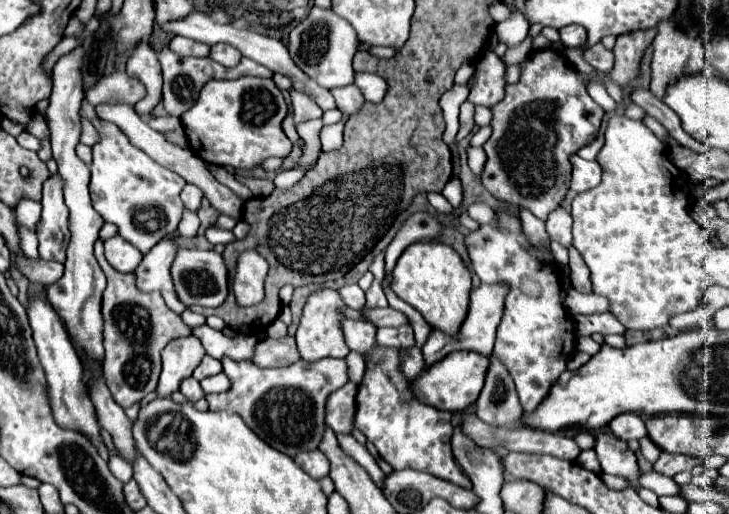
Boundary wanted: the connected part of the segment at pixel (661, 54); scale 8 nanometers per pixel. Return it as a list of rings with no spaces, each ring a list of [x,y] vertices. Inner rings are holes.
[[[661,22],[657,28],[659,28],[659,32],[657,32],[655,40],[653,40],[655,54],[653,54],[653,64],[651,64],[651,68],[653,68],[651,92],[659,100],[663,100],[665,90],[673,82],[677,82],[679,78],[703,72],[703,68],[705,68],[705,48],[703,48],[703,40],[701,38],[691,38],[685,32],[679,32],[673,22]]]

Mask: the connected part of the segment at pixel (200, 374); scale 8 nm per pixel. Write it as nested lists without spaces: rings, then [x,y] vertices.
[[[205,356],[201,360],[201,364],[193,370],[193,378],[195,380],[203,380],[203,378],[213,376],[213,374],[219,374],[219,372],[221,372],[221,362],[215,360],[215,358],[211,358],[211,356]]]

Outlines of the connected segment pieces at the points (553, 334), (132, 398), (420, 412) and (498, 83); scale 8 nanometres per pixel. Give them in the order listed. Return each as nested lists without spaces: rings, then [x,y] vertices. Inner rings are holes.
[[[509,212],[497,214],[497,224],[481,226],[477,232],[471,232],[465,244],[481,282],[505,282],[511,288],[505,298],[503,318],[497,326],[493,352],[509,368],[523,410],[535,410],[547,396],[549,386],[565,370],[575,350],[575,326],[571,314],[561,304],[559,280],[555,280],[557,274],[551,264],[529,256],[529,242],[521,230],[521,222]],[[523,286],[535,290],[525,290]]]
[[[103,240],[95,242],[95,258],[107,276],[107,288],[101,302],[101,314],[105,322],[103,374],[113,400],[121,408],[129,408],[155,390],[161,374],[161,350],[175,338],[191,336],[191,328],[181,320],[179,314],[165,306],[161,294],[139,292],[135,286],[135,274],[121,274],[113,270],[113,266],[109,266],[103,256]]]
[[[343,320],[345,342],[351,350],[365,352],[367,370],[357,392],[357,414],[355,426],[375,444],[379,456],[391,464],[393,470],[415,468],[427,474],[433,474],[441,480],[453,482],[465,490],[471,488],[471,480],[463,474],[451,454],[451,434],[453,434],[453,414],[435,410],[433,406],[417,402],[409,388],[409,380],[397,370],[399,354],[395,348],[375,346],[375,326],[371,322]]]
[[[487,50],[477,62],[475,62],[475,78],[471,86],[469,100],[473,104],[481,104],[491,108],[505,95],[506,82],[503,80],[505,64],[497,58],[495,52]]]

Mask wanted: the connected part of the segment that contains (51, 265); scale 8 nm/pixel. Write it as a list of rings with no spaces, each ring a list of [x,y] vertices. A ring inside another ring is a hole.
[[[19,256],[15,258],[15,264],[31,282],[41,282],[45,286],[57,282],[65,270],[61,262],[45,262],[45,260],[31,260],[31,258],[19,258]]]

